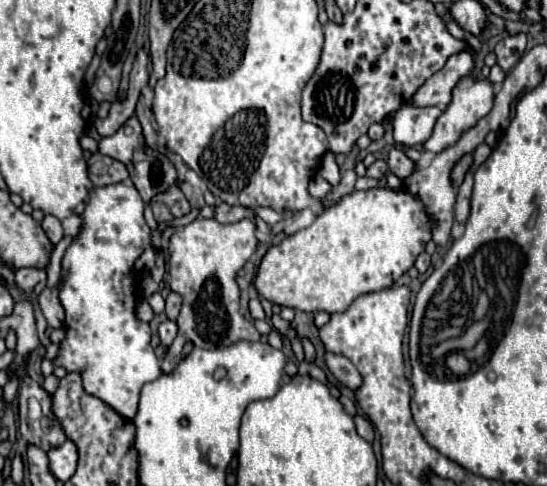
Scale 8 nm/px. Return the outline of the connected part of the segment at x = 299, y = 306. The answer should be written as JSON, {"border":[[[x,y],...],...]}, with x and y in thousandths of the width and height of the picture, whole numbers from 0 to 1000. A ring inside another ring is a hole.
{"border":[[[649,391],[620,420],[594,428],[594,436],[580,444],[565,469],[554,469],[521,490],[514,502],[492,510],[470,551],[463,588],[473,609],[510,630],[528,630],[554,642],[627,642],[653,609],[718,588],[718,580],[729,576],[733,564],[740,564],[759,543],[762,523],[777,514],[777,498],[784,490],[788,465],[781,440],[773,436],[773,420],[744,391]]]}

